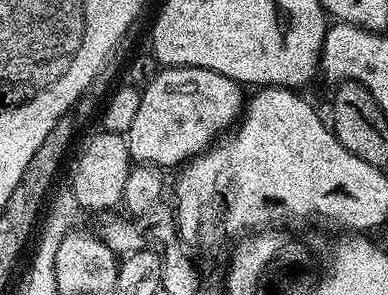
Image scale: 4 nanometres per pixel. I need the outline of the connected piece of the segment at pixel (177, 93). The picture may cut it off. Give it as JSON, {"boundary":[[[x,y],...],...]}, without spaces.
{"boundary":[[[168,66],[159,69],[158,75],[149,84],[141,87],[140,108],[136,112],[136,117],[132,119],[129,134],[125,135],[126,143],[130,146],[131,159],[138,164],[178,168],[198,154],[204,153],[241,119],[244,109],[242,90],[243,87],[239,83],[208,68]]]}

